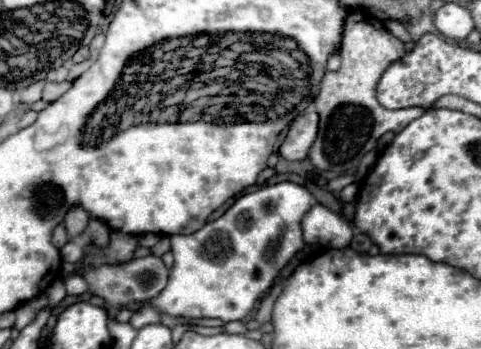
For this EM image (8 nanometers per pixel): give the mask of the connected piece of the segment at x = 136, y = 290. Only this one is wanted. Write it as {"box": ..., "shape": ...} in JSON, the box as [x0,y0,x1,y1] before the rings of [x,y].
{"box":[85,255,169,307],"shape":[[[153,255],[131,259],[125,263],[107,263],[107,265],[91,269],[89,275],[85,275],[89,283],[89,291],[101,297],[103,301],[107,301],[107,305],[111,307],[123,307],[129,303],[143,303],[147,299],[153,299],[167,285],[167,277],[169,277],[169,271],[165,269],[163,261]]]}

